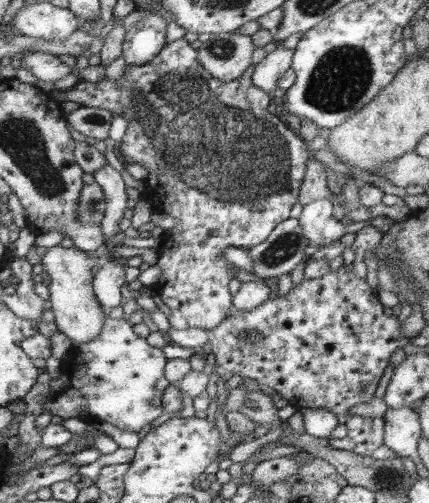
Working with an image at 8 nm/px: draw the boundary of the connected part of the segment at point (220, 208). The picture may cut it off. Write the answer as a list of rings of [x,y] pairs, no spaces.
[[[183,37],[173,42],[168,42],[160,50],[160,54],[148,64],[143,65],[127,65],[123,76],[118,81],[104,78],[101,82],[91,84],[84,80],[79,81],[73,88],[65,91],[55,89],[50,92],[51,95],[56,96],[62,101],[72,100],[77,102],[81,107],[97,107],[102,108],[112,113],[115,112],[128,121],[128,129],[126,135],[117,145],[117,152],[123,154],[123,160],[128,163],[139,163],[148,170],[148,176],[145,179],[147,192],[145,197],[153,202],[155,209],[160,213],[168,214],[176,219],[176,225],[172,229],[167,230],[167,234],[173,240],[173,246],[169,252],[158,253],[157,265],[161,269],[161,276],[156,284],[152,287],[153,292],[161,294],[162,301],[171,309],[169,315],[169,324],[177,330],[185,330],[187,328],[206,328],[211,330],[221,325],[225,319],[228,318],[231,312],[231,292],[227,288],[227,284],[235,278],[235,271],[229,272],[227,264],[225,264],[225,248],[235,246],[235,248],[243,248],[249,250],[256,247],[258,244],[264,243],[265,239],[277,228],[281,223],[291,214],[293,204],[297,202],[297,194],[299,194],[299,186],[304,179],[304,172],[306,169],[306,162],[309,160],[309,150],[307,144],[303,142],[303,138],[299,138],[293,130],[289,130],[279,118],[277,113],[269,114],[267,106],[271,102],[271,98],[265,94],[264,90],[253,85],[252,76],[255,65],[251,65],[240,78],[237,78],[229,83],[217,80],[211,77],[203,67],[198,59],[197,49],[191,48],[189,42]]]

